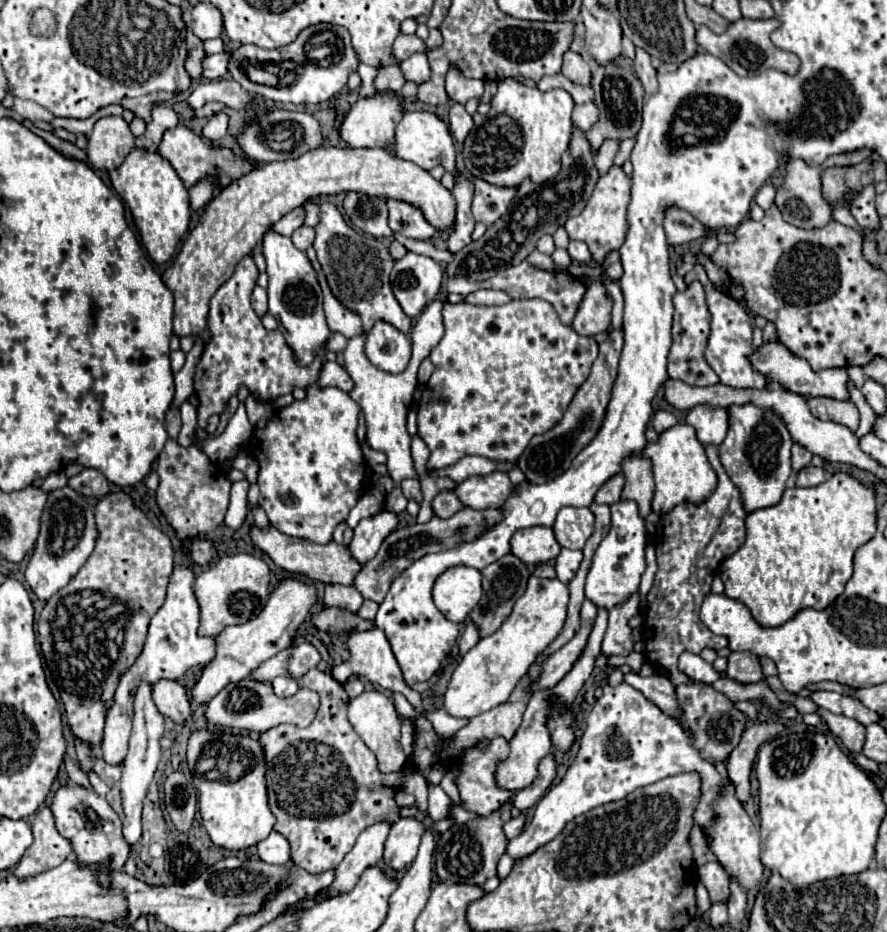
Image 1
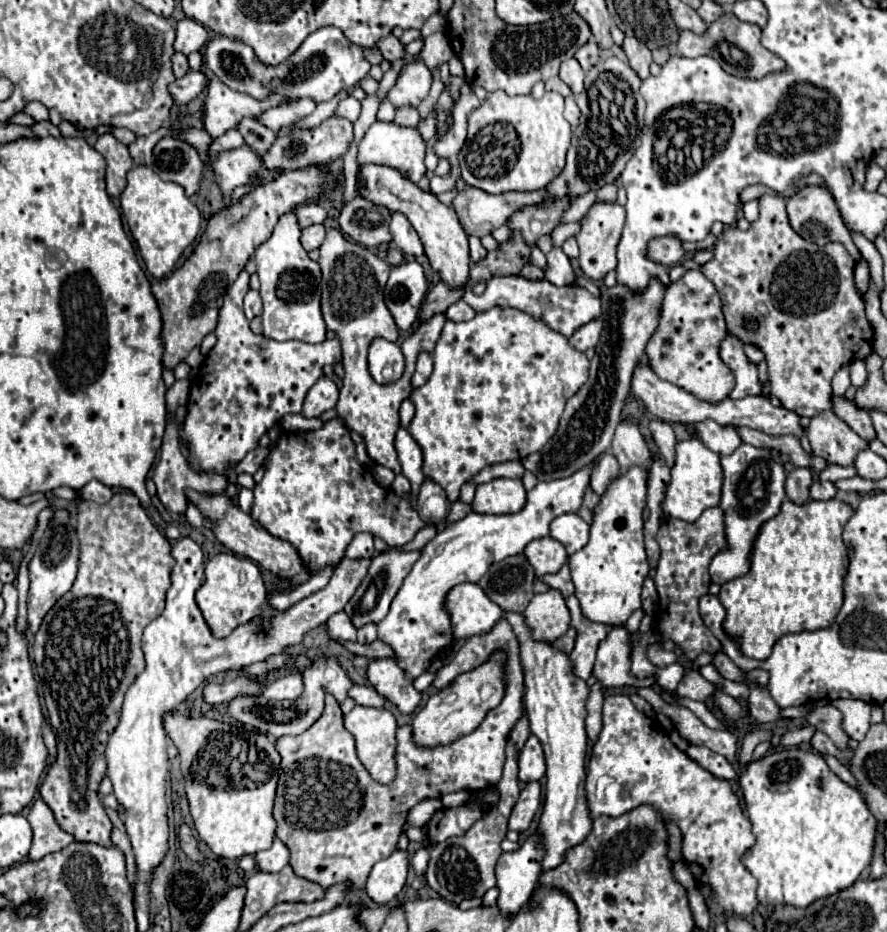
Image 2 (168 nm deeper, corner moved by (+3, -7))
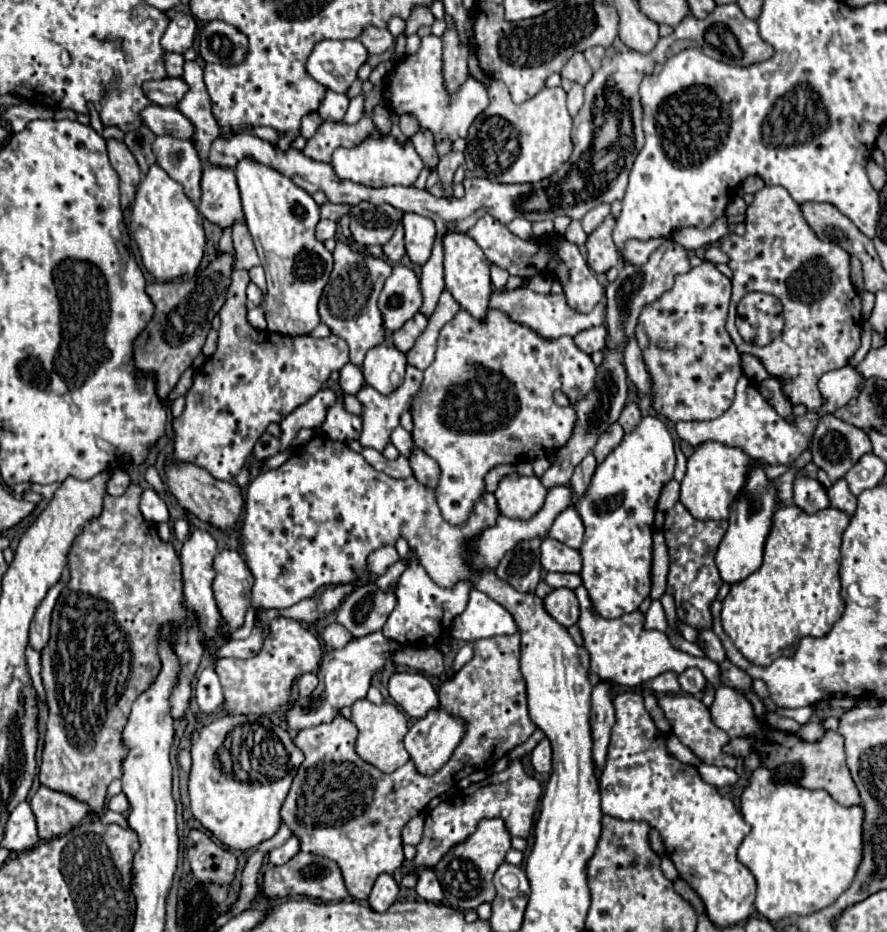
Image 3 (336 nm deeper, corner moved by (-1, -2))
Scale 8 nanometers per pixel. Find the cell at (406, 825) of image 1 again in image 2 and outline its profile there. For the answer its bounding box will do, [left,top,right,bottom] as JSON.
[367,850,407,904]

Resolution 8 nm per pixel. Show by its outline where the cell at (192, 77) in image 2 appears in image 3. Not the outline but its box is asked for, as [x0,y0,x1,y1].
[143,77,189,107]

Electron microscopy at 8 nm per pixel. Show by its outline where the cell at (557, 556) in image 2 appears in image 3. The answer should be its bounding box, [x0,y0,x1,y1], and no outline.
[541,537,581,573]

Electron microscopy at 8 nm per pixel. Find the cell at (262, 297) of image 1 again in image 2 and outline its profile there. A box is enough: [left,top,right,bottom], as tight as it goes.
[245,290,263,320]

